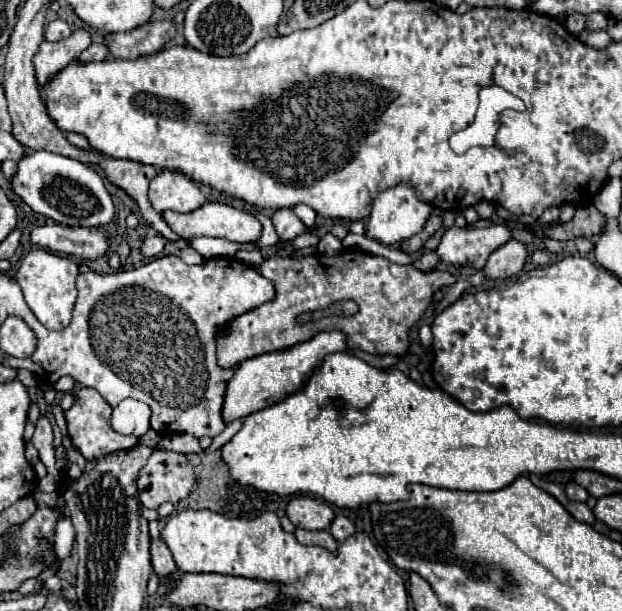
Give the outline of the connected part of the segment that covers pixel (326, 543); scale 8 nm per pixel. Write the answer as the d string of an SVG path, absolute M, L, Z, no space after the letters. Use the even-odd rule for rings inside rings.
M296 529L294 531L296 541L304 543L304 545L320 545L328 551L332 551L336 555L338 551L338 541L332 539L332 535L328 531L306 531L306 529Z

